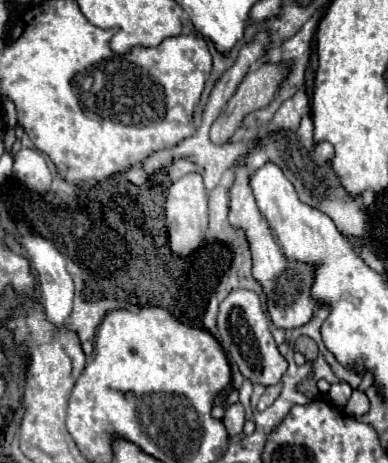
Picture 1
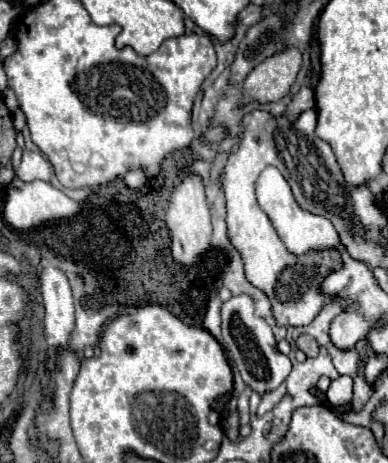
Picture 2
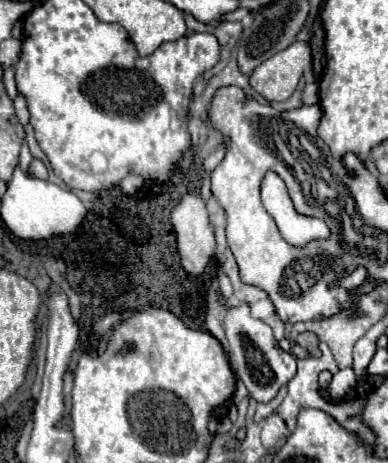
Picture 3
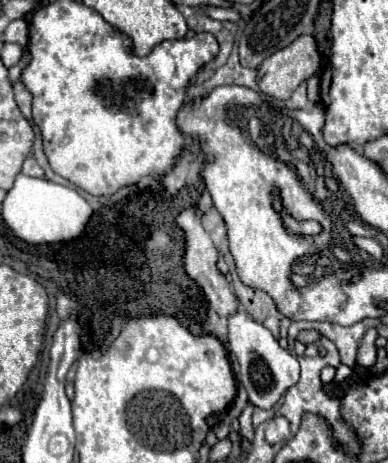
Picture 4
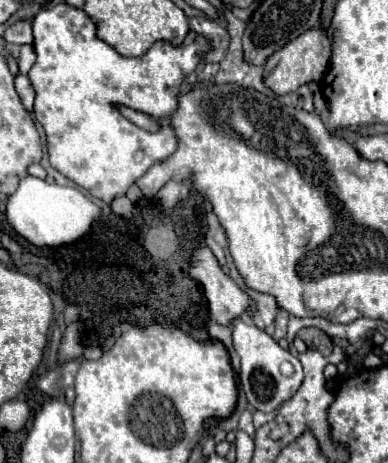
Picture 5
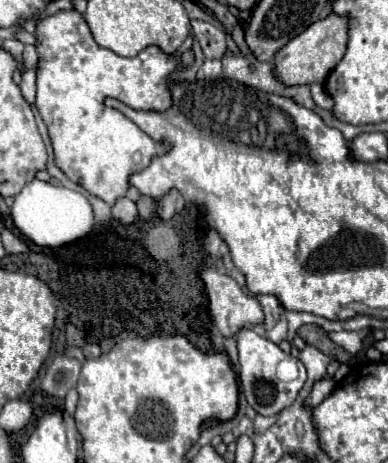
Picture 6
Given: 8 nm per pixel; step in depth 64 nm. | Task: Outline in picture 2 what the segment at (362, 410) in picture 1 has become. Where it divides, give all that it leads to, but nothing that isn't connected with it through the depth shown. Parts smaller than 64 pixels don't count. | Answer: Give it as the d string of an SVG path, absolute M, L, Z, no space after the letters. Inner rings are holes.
M364 364L358 368L358 376L354 378L354 398L352 398L352 410L360 410L364 402L372 396L372 386L364 380Z

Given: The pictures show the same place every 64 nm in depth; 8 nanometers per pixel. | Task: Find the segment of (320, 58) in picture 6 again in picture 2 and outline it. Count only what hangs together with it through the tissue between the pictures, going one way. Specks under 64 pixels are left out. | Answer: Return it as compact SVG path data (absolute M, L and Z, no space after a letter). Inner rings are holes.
M294 46L266 58L244 80L244 100L264 104L282 100L290 92L300 68L302 52Z

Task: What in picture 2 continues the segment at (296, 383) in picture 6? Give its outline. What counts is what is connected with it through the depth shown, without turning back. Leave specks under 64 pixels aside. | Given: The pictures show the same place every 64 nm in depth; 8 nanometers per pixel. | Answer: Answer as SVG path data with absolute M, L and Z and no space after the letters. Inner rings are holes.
M246 294L232 296L228 302L222 304L222 338L228 360L236 366L246 386L250 386L260 396L276 390L292 372L290 358L276 348L272 328L266 324L266 320L254 316L254 302Z

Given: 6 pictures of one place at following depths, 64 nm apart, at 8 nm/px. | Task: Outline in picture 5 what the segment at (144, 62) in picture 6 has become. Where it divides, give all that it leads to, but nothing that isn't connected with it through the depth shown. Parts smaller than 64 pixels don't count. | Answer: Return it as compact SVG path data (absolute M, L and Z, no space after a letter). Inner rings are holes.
M58 4L50 10L42 10L32 24L34 30L34 50L36 64L28 72L32 86L36 90L34 114L36 120L44 126L50 164L62 172L66 178L86 188L94 198L112 202L118 196L124 196L126 190L140 178L152 164L166 160L176 150L176 136L170 128L170 114L176 110L178 86L184 76L188 76L200 62L202 54L210 50L208 42L198 36L188 46L170 46L168 42L156 42L144 56L124 58L112 46L96 38L94 22L86 16L84 10L72 8L68 4ZM116 104L124 104L132 110L146 112L154 118L160 118L158 132L146 132L134 122L126 120L116 112Z

